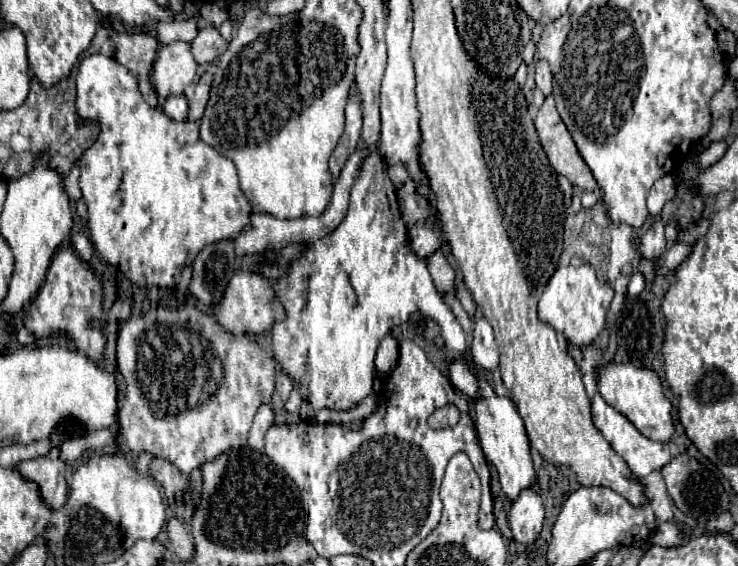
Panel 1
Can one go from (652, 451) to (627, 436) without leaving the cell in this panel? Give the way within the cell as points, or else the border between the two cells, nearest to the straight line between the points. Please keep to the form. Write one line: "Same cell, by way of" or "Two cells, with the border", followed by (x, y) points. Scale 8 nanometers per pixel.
Same cell, by way of (649, 448)

